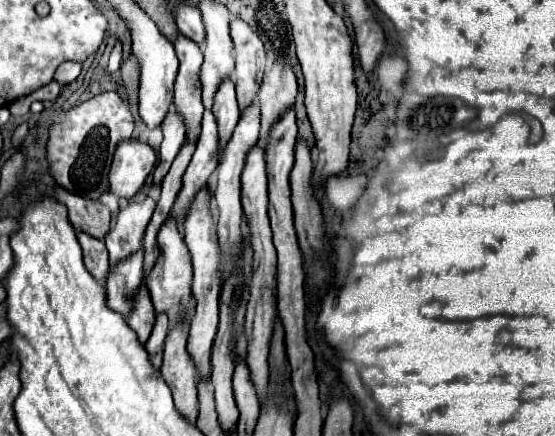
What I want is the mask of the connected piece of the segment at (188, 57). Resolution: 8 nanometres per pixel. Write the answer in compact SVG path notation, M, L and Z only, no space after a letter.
M178 36L174 48L180 60L180 70L174 86L174 106L186 126L186 138L194 140L200 134L200 122L204 114L200 84L202 52L196 42L188 42L188 38L182 36Z

